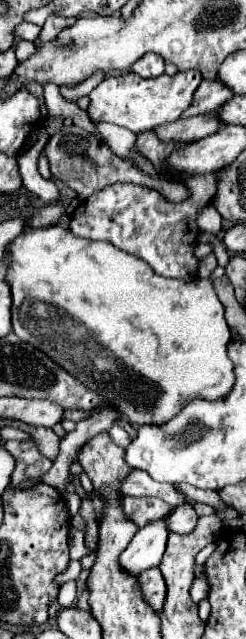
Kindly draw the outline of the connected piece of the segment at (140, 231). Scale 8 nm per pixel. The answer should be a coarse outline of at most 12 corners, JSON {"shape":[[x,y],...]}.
{"shape":[[217,173],[189,175],[191,197],[115,183],[87,197],[71,231],[195,281],[197,213]]}

